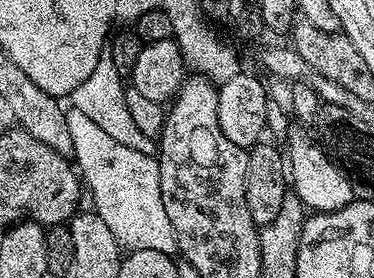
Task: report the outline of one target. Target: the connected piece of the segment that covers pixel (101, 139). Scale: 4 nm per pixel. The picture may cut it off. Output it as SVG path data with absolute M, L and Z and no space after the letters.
M69 107L64 113L66 130L70 132L72 156L85 189L92 191L96 215L110 226L114 238L125 249L141 248L169 254L176 252L176 235L166 218L160 193L160 166L155 155L130 150L122 142L114 142L106 130L101 130L82 110Z

